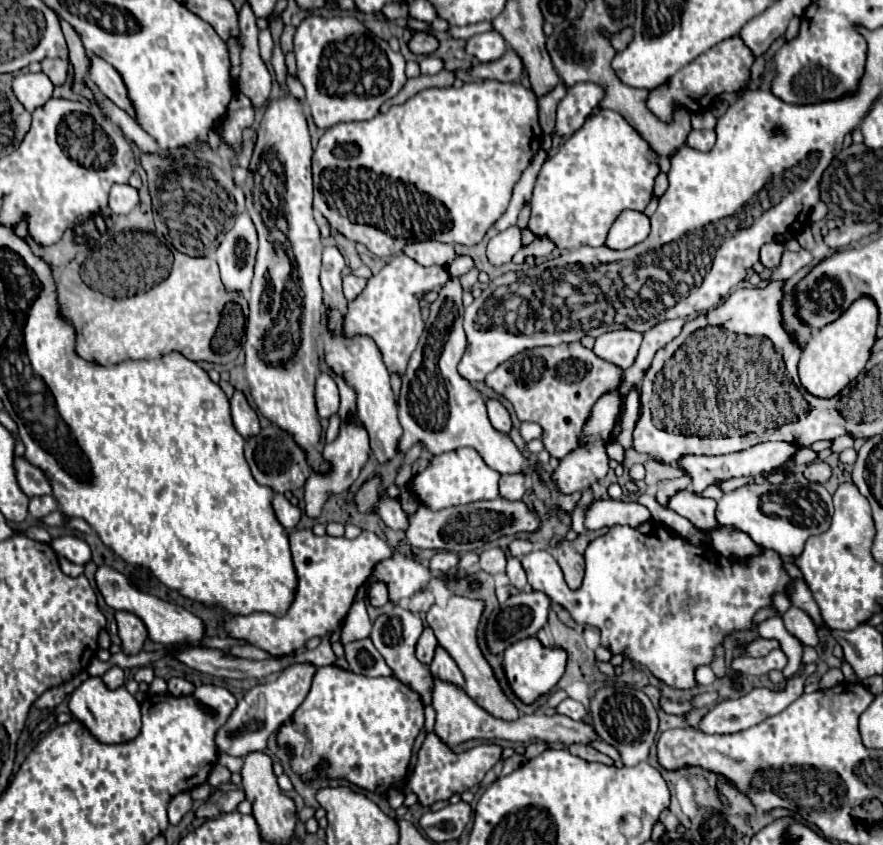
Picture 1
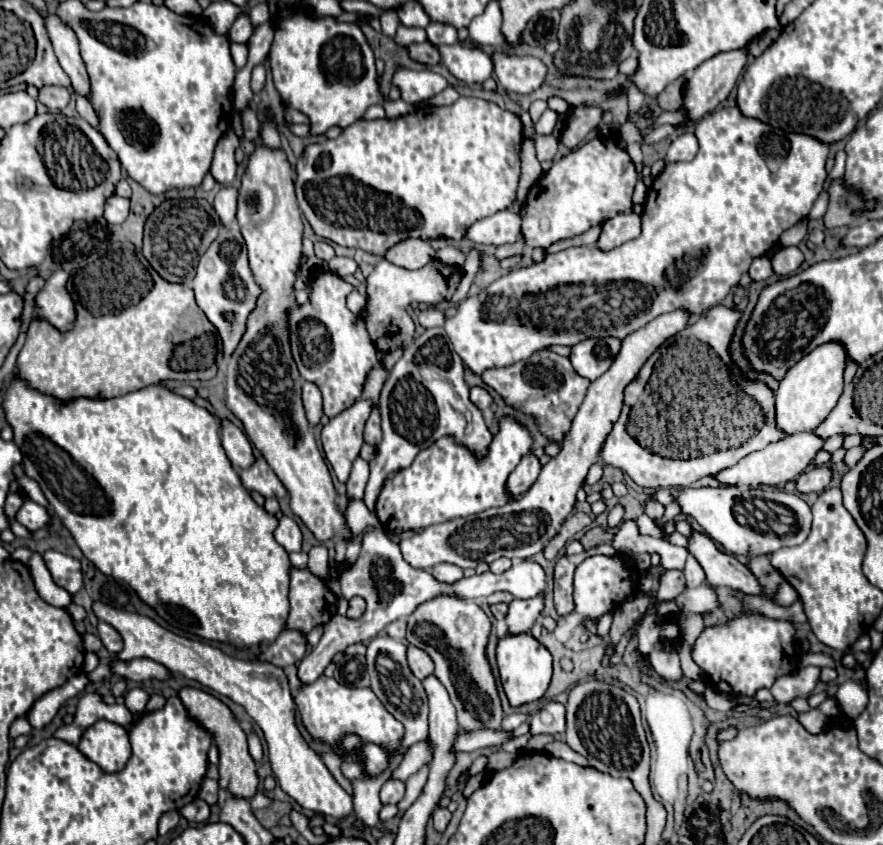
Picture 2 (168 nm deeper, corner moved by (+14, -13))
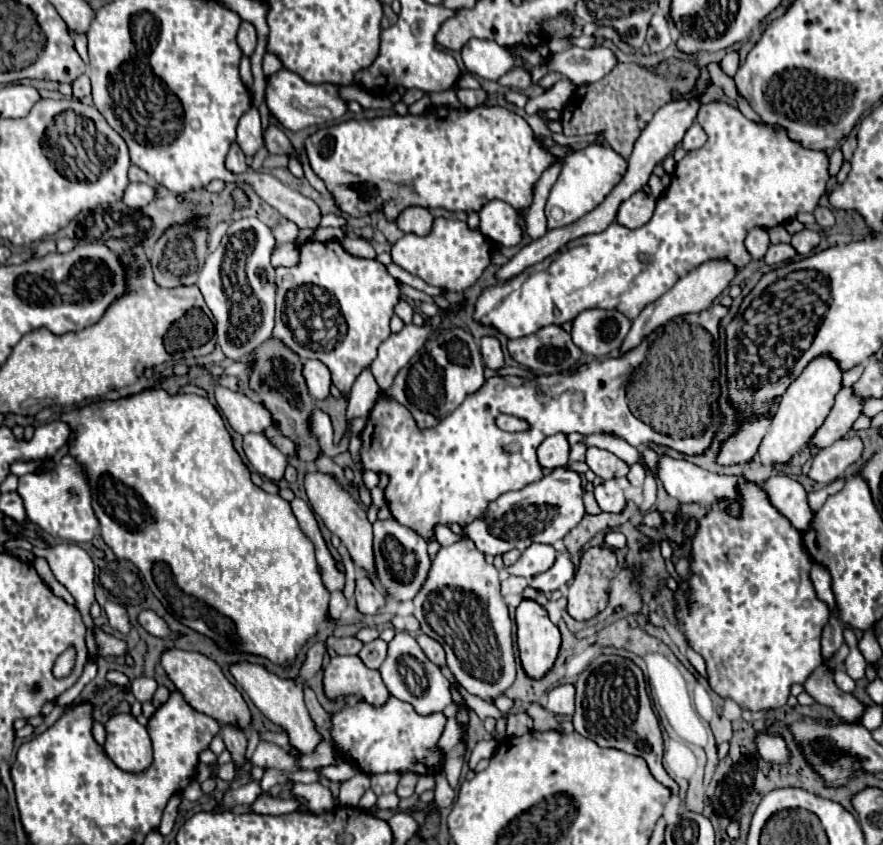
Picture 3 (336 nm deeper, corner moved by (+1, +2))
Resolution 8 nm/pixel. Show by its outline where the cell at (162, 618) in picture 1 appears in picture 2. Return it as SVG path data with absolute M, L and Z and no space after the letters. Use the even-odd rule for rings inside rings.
M94 602L92 610L100 620L114 626L126 642L126 646L120 654L108 658L94 672L88 674L88 678L92 682L108 676L114 662L134 660L134 658L152 658L176 674L184 674L186 678L198 680L200 684L216 690L222 696L228 696L230 700L234 700L236 704L246 708L246 712L262 728L262 732L266 736L274 776L278 778L282 790L286 794L290 794L304 810L312 810L312 812L324 814L324 816L334 816L336 820L348 818L352 814L352 798L340 788L340 784L332 778L332 774L324 766L322 758L314 750L308 748L308 744L302 740L302 736L296 728L294 700L290 696L290 688L288 688L282 668L276 668L268 662L252 662L252 660L232 658L206 642L178 636L178 634L162 628L158 622L154 622L148 616L140 616L136 612L122 612L122 610L108 606L104 602Z

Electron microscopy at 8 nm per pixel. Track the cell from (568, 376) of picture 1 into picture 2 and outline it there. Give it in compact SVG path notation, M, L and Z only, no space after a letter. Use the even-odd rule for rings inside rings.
M552 350L536 352L528 360L522 360L520 364L512 364L508 368L488 370L482 374L482 380L486 386L496 390L510 408L530 416L538 430L552 442L564 440L564 434L568 432L568 426L572 424L590 386L590 380L582 378L572 368L568 358L558 356Z

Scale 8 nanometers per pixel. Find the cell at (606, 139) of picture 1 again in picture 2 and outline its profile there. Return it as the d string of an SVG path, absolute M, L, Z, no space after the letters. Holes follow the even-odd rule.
M596 134L578 150L554 160L550 170L530 188L522 216L524 244L528 248L548 248L558 240L580 236L620 212L632 212L632 190L640 179L636 164L620 142L612 136Z

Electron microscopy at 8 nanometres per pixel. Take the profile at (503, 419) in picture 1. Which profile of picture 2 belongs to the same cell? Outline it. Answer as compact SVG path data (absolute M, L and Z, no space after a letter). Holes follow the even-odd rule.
M472 388L472 390L470 390L470 400L472 400L472 404L474 404L478 410L486 410L486 408L490 408L490 404L492 404L492 398L490 398L490 394L488 394L484 388Z

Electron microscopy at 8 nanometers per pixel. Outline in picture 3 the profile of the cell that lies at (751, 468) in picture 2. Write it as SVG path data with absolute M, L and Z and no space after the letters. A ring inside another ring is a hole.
M851 387L841 389L835 397L835 405L833 405L831 413L827 415L825 423L813 435L811 445L825 447L825 445L831 445L833 441L845 437L851 431L855 419L863 413L863 403L865 401Z

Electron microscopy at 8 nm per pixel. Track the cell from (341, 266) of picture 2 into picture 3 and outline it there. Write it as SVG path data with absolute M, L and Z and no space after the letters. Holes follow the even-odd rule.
M437 217L433 221L433 227L427 235L419 237L413 233L403 235L389 253L380 253L376 260L388 265L393 261L409 271L411 275L421 277L425 283L435 287L445 287L449 291L465 291L469 289L483 273L487 265L491 265L491 255L495 251L495 245L489 237L481 233L481 229L471 229L465 221L459 219L443 219Z

